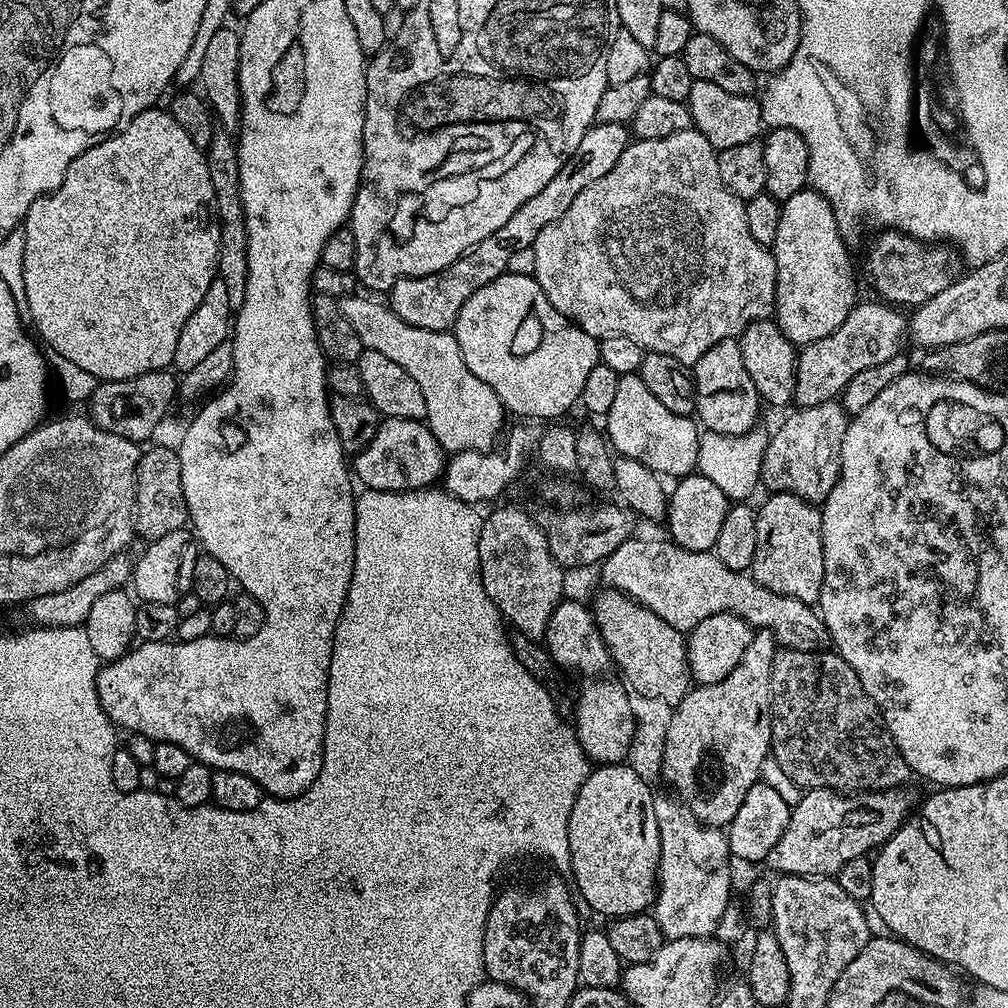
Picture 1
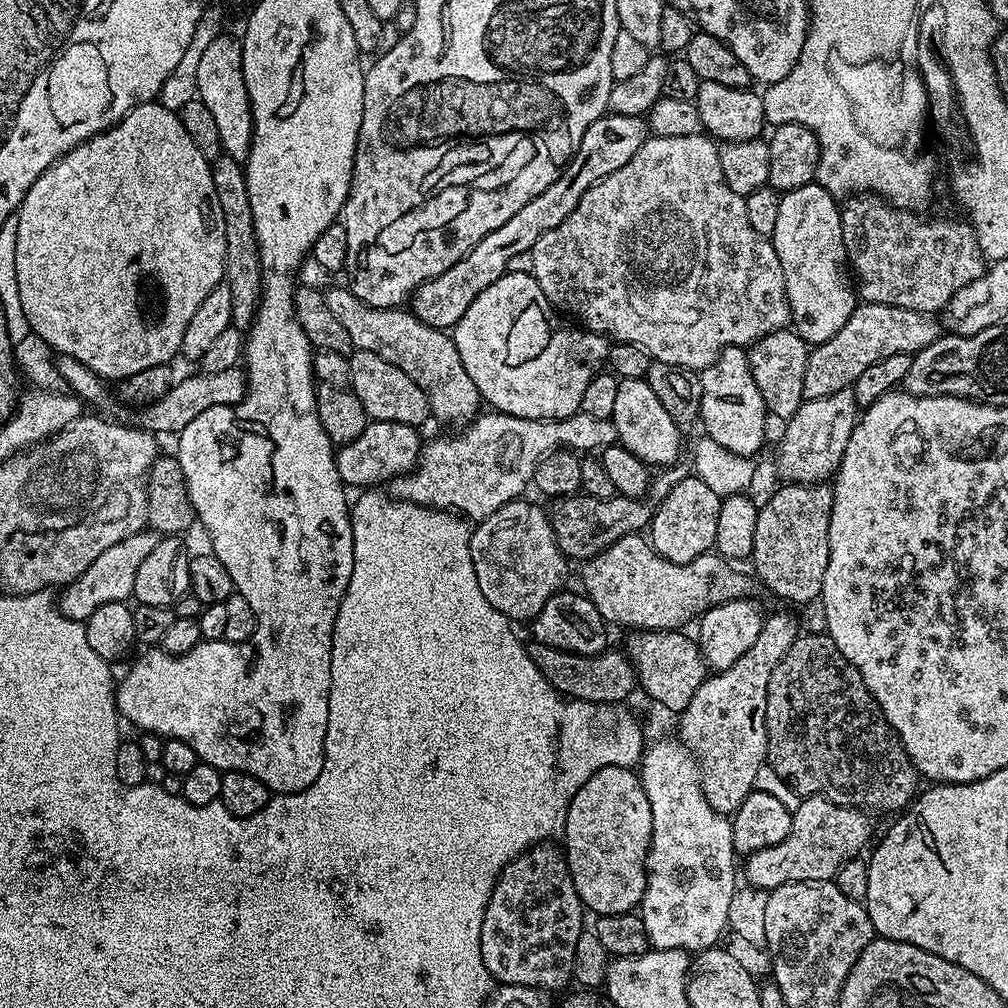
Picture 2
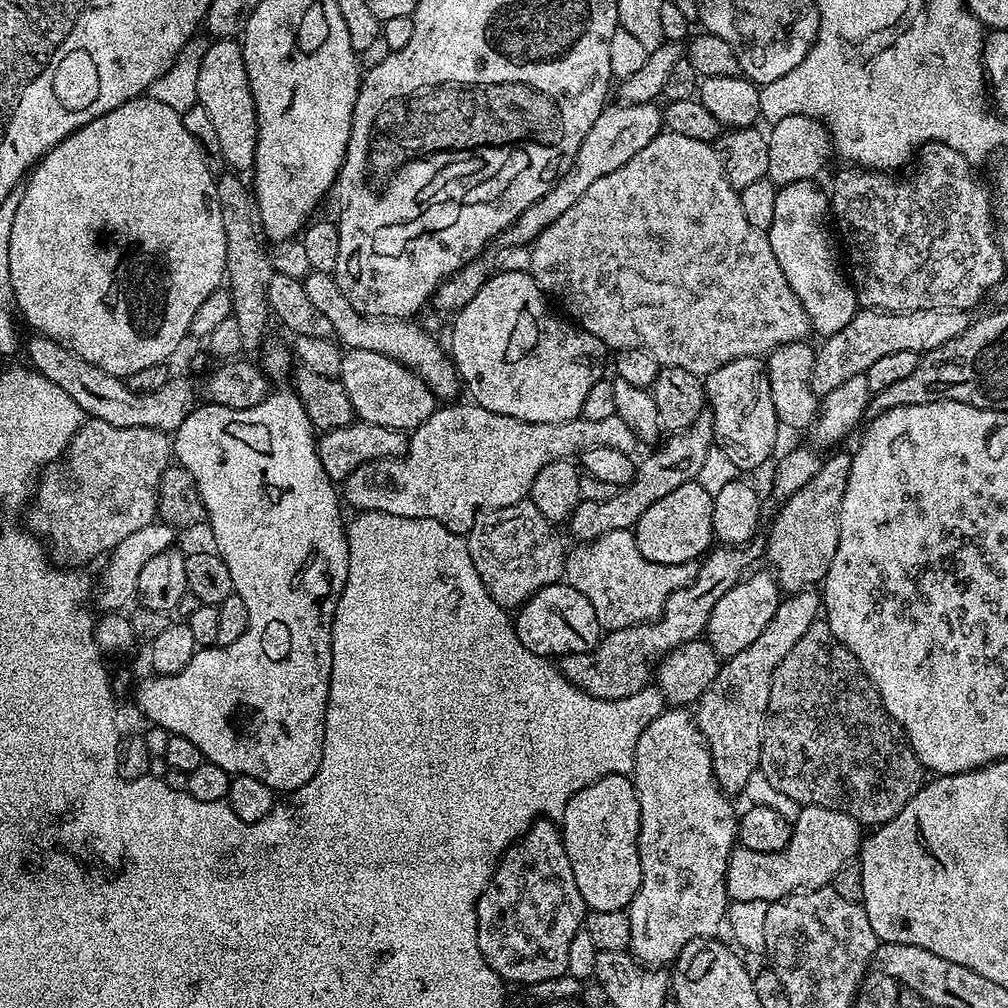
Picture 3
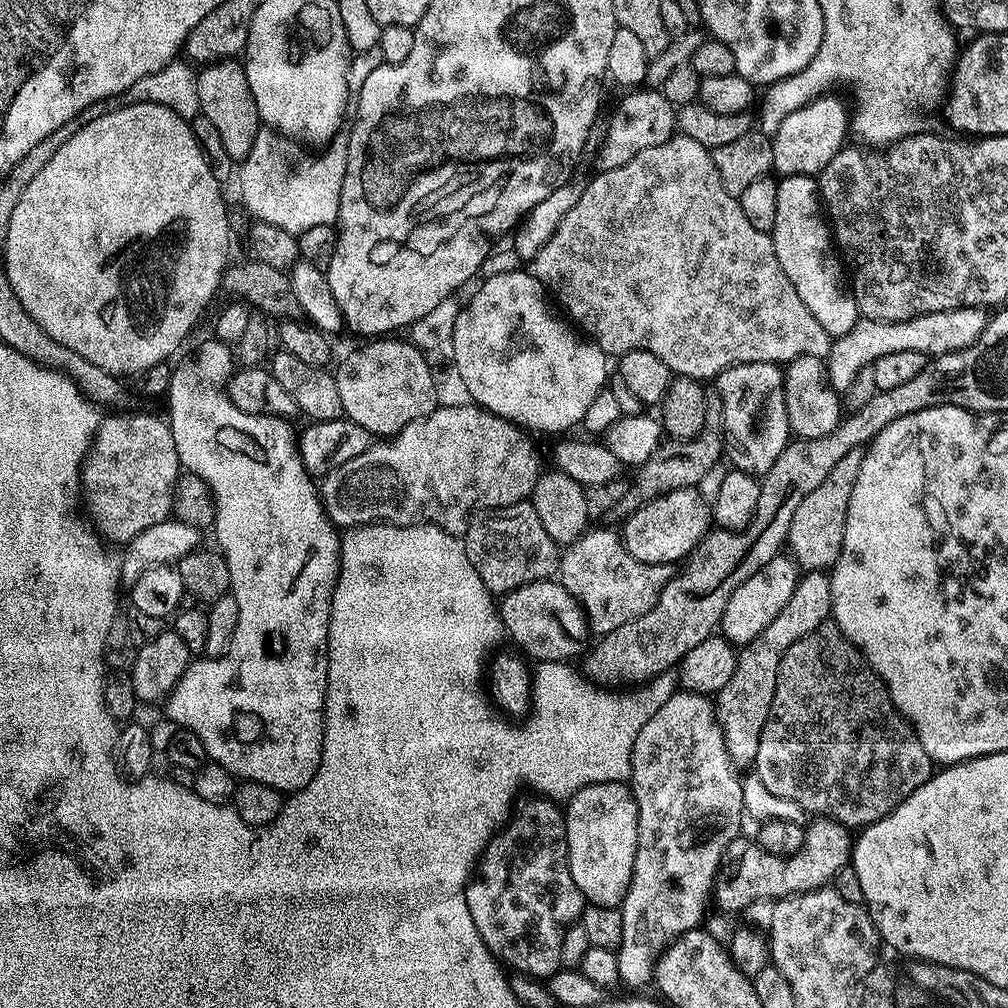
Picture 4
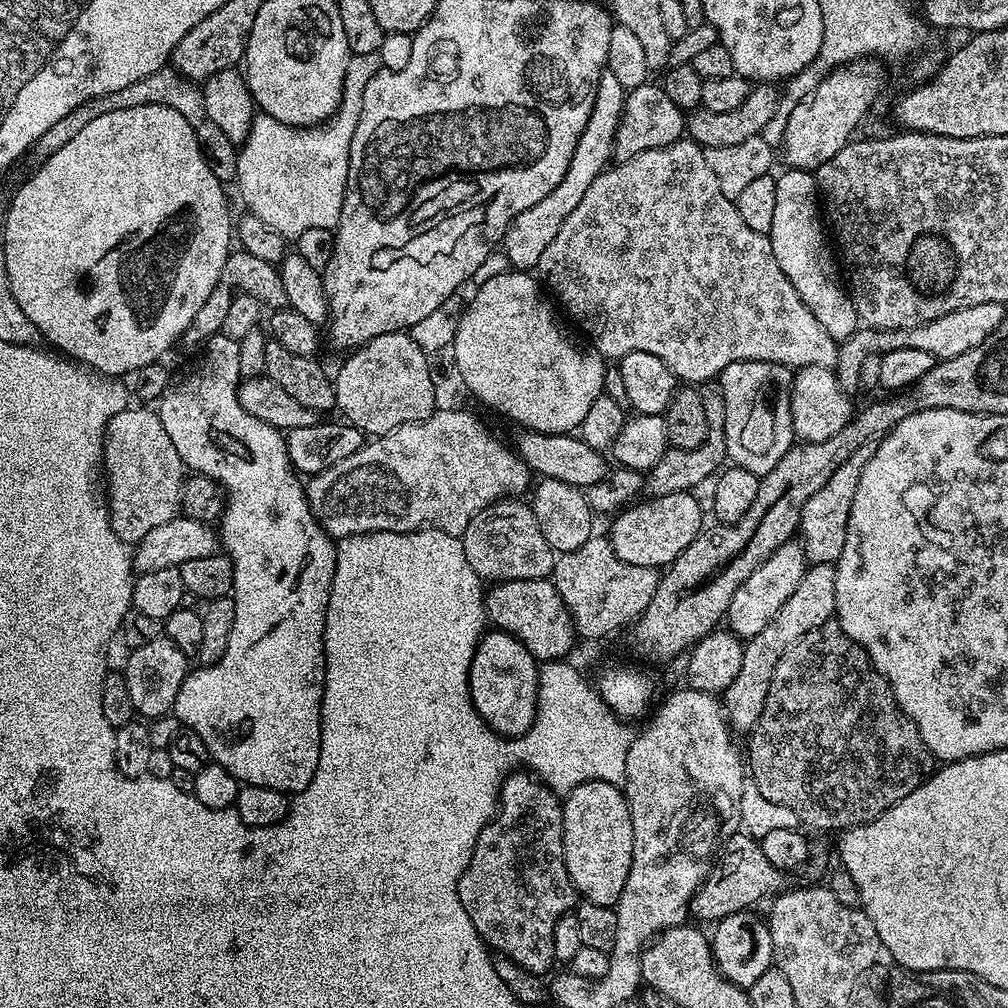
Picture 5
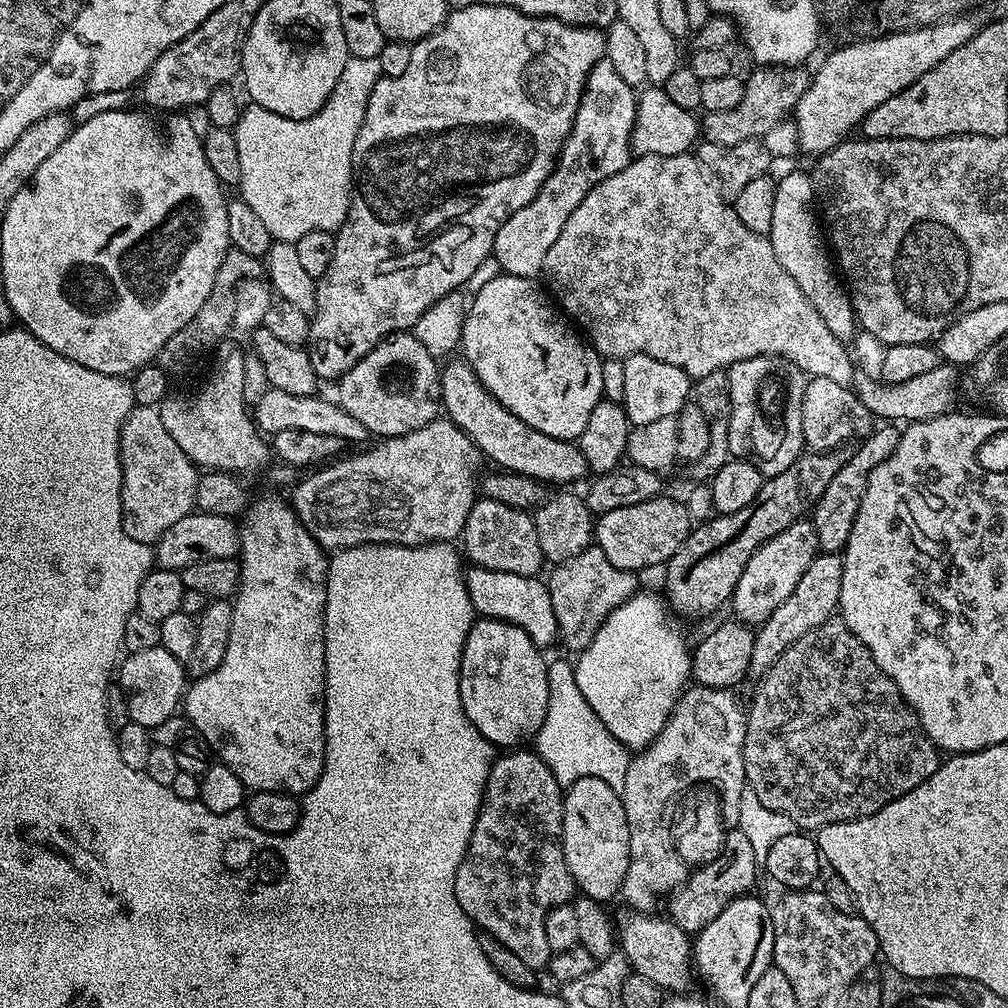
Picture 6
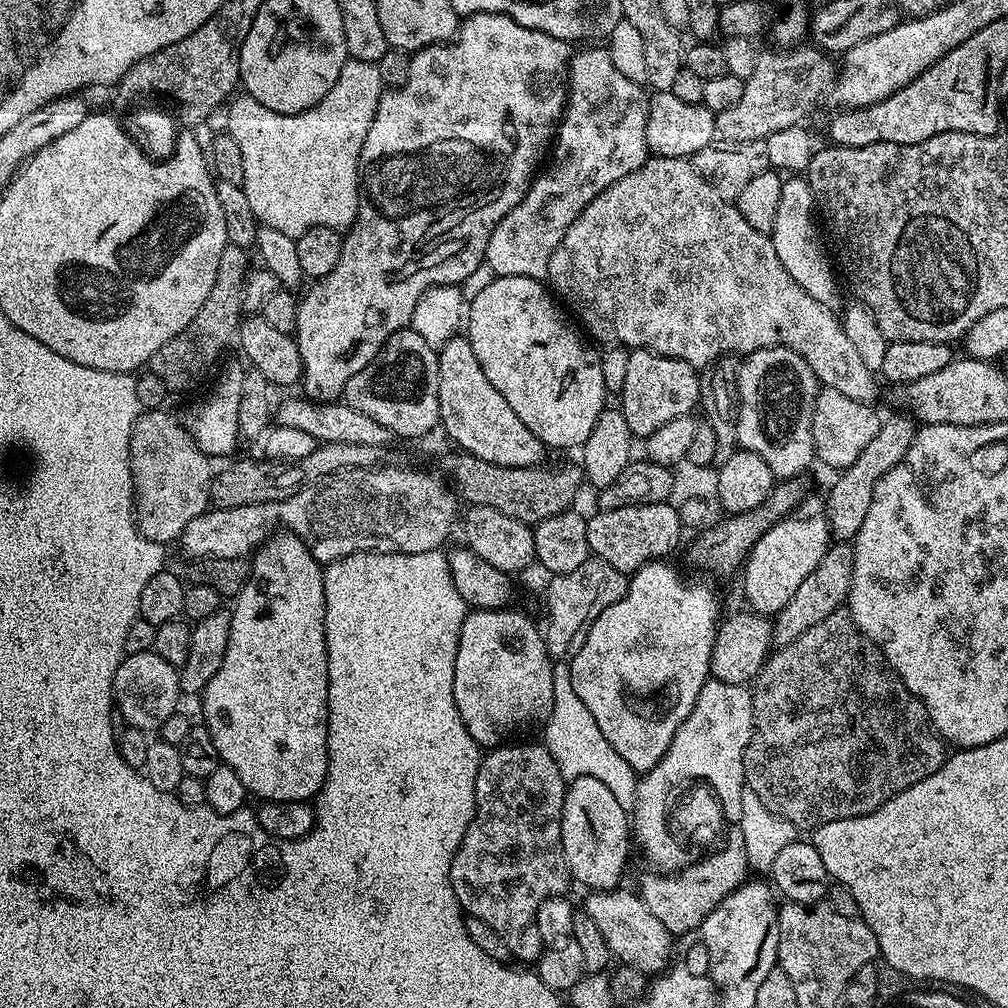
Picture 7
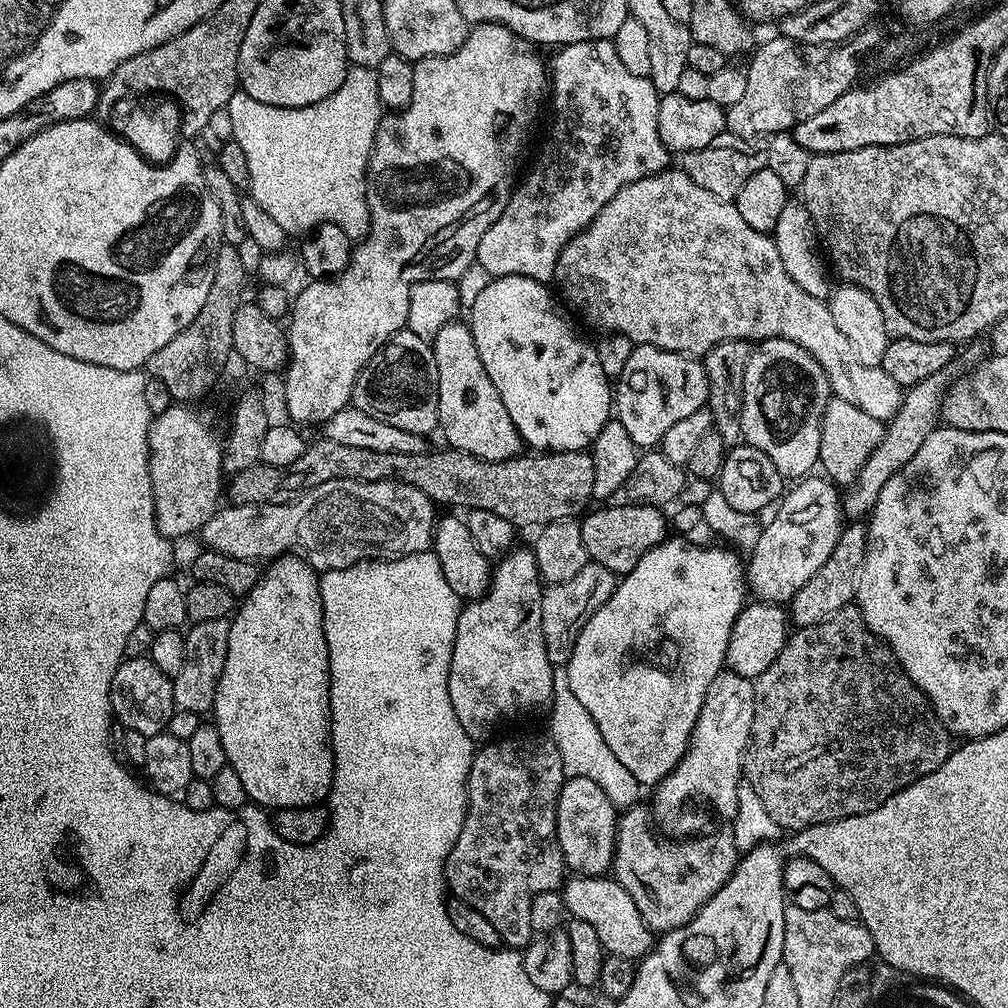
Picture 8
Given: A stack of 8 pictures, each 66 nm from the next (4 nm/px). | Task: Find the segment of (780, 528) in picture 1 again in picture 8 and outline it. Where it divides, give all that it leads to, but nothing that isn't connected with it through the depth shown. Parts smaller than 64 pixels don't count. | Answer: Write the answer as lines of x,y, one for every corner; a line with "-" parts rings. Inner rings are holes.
951,367
938,370
938,374
930,374
930,378
922,378
922,382
913,384
903,393
900,409
896,411
891,420
885,423
882,442
878,442
878,446
874,446
874,454
870,454
870,458
866,458
866,466
862,466
862,470
858,470
858,478
852,484
847,485
846,491
843,493
844,515
849,521
863,521
871,513
873,506
878,502
878,494
882,494
882,486
886,486
886,482
890,482
890,478
894,478
894,474
898,474
898,470
902,470
902,466
906,462
910,462
910,458
914,458
914,454
918,454
922,442
926,442
926,434
930,434
941,423
944,396
954,383
952,371

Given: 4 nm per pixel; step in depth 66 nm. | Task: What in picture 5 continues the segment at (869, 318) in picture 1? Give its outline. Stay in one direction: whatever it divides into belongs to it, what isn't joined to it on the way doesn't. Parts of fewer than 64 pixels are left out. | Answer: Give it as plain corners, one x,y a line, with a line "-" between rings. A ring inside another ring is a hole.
986,302
982,306
966,306
962,310
954,310
942,318
934,318
925,324
919,324
913,328
902,330
878,330
861,326
857,328
852,337
839,345
836,354
835,374
836,380
844,388
845,392
852,394
856,390
852,386
860,388
860,375
862,374
862,362
871,356
880,356
890,350
902,350
913,348
914,350
926,350
926,354
935,356
937,361
958,358
958,354
966,354
966,350
974,350
994,329
1006,318
1006,308
1003,304

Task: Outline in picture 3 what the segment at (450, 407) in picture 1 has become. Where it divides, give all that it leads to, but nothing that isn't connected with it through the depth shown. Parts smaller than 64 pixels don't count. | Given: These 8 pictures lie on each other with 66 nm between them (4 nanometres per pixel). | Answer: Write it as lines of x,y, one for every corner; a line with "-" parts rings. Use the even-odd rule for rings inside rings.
310,271
302,283
310,302
314,302
314,306
329,320
333,337
345,349
374,350
378,354
386,354
386,358
402,362
424,379
437,401
452,402
459,397
456,395
462,392
462,381
456,373
456,363
452,361
445,345
443,348
426,329
412,324
416,322
411,319
386,320
375,316
361,316
358,310
354,310
354,306
350,306
350,298
346,298
346,294
342,294
342,290
336,285
335,275

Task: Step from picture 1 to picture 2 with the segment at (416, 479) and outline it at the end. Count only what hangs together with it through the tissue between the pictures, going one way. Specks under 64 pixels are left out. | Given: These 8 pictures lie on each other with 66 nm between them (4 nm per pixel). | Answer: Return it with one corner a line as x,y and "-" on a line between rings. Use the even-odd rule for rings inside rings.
369,420
366,430
354,438
354,442
336,448
338,474
345,485
357,484
357,489
380,486
396,476
404,476
416,467
422,451
421,429
406,422
382,422

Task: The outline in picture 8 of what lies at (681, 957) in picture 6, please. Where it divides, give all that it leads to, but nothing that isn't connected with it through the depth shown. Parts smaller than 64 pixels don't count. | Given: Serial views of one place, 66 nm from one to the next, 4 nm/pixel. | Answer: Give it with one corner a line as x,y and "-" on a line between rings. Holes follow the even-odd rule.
573,875
563,885
562,895
567,915
582,922
590,922
590,926
594,926
594,931
598,933
607,955
639,962
652,951
654,947
652,929
646,926
642,914
638,914
634,898
630,898
630,894
626,894
626,890
611,875

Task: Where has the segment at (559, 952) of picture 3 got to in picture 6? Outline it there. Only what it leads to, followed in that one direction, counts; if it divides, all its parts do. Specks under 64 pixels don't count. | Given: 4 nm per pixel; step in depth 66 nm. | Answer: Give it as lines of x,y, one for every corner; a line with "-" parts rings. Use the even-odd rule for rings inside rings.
508,750
497,755
492,761
484,787
484,802
474,822
468,849
454,878
458,906
462,906
477,929
498,938
498,942
518,954
526,966
537,970
547,969
548,961
554,955
550,942
546,942
546,914
551,908
569,903
578,892
566,866
562,846
564,794
565,789
554,778
550,766
542,762
535,750

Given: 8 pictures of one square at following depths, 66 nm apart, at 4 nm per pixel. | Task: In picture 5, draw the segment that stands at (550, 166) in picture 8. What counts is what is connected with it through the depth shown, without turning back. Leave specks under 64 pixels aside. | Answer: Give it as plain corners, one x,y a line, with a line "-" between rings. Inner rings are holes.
606,70
601,72
594,106
590,110
590,118
586,122
586,130
582,130
582,134
578,138
574,158
570,158
570,166
566,170
562,182
558,182
558,186
554,186
554,190
550,190
550,194
546,194
546,198
542,198
542,202
534,202
534,206
530,206
530,210
522,210
522,214
518,214
514,218
514,222
502,237
502,250
507,254
508,263
513,269
535,269
538,258
542,258
542,250
546,250
546,246
550,246
550,242
554,242
558,230
562,230
562,222
566,222
566,218
570,218
574,206
578,206
578,202
582,202
582,194
586,194
586,190
590,190
590,182
594,182
594,178
598,178
598,174
602,174
604,169
609,167
614,156
612,147
616,141
616,131
624,109
625,95
626,89
622,86
622,82
618,82
618,78
614,78
614,74
610,74

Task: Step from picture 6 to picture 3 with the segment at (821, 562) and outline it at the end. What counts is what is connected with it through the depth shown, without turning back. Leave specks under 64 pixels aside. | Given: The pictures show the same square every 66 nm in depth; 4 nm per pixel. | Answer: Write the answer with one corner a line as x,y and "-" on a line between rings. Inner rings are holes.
819,591
794,592
781,599
774,618
766,630
738,654
721,663
714,682
700,696
694,708
694,719
712,755
712,769
723,792
743,793
750,774
760,767
760,739
764,733
764,715
770,702
770,682
778,662
790,654
798,638
810,630
814,621
822,616
822,596

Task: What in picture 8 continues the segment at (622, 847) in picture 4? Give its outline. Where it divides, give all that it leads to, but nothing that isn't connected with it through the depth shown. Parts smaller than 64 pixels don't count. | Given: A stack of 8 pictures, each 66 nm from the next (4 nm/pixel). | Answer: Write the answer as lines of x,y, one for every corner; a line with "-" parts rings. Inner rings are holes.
585,776
565,779
556,807
556,841
564,855
564,863
573,873
602,876
611,869
616,848
618,809
606,798
602,786

